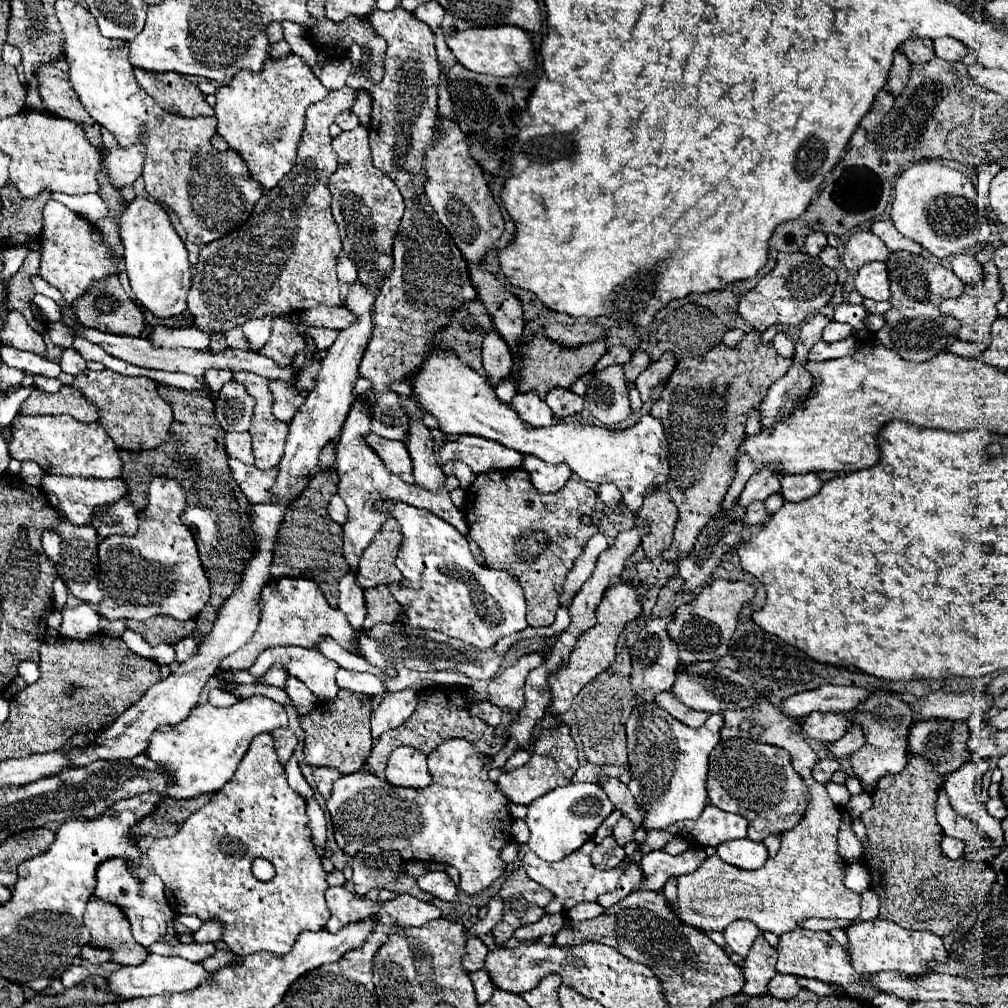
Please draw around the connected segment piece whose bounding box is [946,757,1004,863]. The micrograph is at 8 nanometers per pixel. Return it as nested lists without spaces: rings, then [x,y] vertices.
[[[972,757],[972,759],[966,761],[960,769],[956,769],[954,773],[950,773],[950,775],[946,777],[946,793],[948,793],[948,797],[950,797],[950,805],[952,805],[958,813],[962,813],[962,815],[966,813],[964,817],[970,817],[972,822],[993,842],[992,849],[981,850],[979,853],[966,855],[970,861],[976,861],[976,863],[990,863],[994,857],[1000,855],[1000,851],[1002,851],[1002,847],[1004,847],[1004,837],[1002,837],[1004,831],[1002,831],[1002,827],[1000,827],[1000,821],[994,819],[994,817],[986,811],[986,805],[978,799],[980,781],[982,781],[982,775],[984,775],[988,769],[990,769],[988,761],[984,761],[984,759],[974,759],[974,757]]]

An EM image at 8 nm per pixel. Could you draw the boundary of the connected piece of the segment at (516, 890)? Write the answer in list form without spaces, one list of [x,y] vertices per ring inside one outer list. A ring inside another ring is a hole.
[[[522,867],[510,873],[498,893],[504,899],[504,917],[492,929],[496,945],[506,943],[518,927],[542,919],[546,913],[544,907],[552,901],[552,893],[536,881],[530,881]]]

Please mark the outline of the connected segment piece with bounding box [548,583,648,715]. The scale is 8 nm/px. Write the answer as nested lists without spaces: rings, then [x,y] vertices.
[[[622,583],[622,585],[616,585],[616,587],[610,587],[604,595],[604,599],[600,601],[598,609],[596,609],[596,625],[590,627],[574,645],[572,653],[570,653],[570,659],[566,663],[566,667],[558,669],[556,673],[548,675],[548,685],[550,685],[550,693],[552,693],[552,711],[556,715],[562,715],[564,711],[570,709],[570,703],[572,699],[578,695],[578,691],[590,681],[594,679],[596,675],[600,675],[602,671],[606,671],[612,663],[614,663],[614,655],[616,655],[616,641],[624,629],[624,625],[632,619],[636,619],[642,609],[640,609],[640,603],[638,603],[638,597],[646,591],[648,587],[640,585],[640,587],[632,587],[628,583]]]

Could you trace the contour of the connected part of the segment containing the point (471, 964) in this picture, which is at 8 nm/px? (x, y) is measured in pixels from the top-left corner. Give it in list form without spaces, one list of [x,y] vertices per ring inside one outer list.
[[[470,937],[468,945],[466,945],[466,957],[464,957],[464,967],[468,971],[480,971],[484,969],[484,959],[486,959],[486,945],[478,939],[478,937]]]

